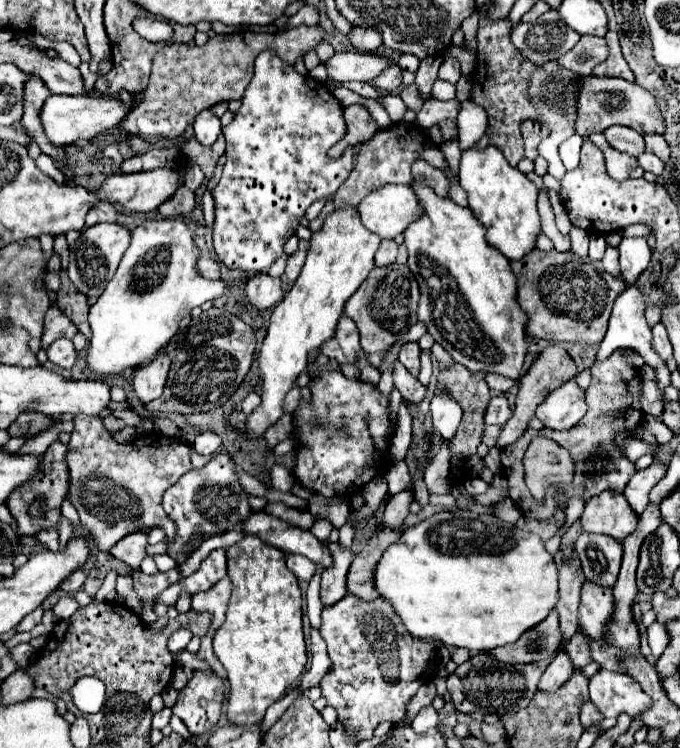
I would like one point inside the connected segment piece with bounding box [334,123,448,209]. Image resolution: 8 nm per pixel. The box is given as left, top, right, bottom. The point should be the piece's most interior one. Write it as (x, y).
(386, 158)

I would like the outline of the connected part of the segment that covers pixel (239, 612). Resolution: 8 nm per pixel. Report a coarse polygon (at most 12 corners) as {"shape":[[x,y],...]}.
{"shape":[[246,535],[214,653],[226,719],[262,721],[306,669],[284,553]]}

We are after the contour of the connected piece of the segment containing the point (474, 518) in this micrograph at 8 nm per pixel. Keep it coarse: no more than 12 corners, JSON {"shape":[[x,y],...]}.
{"shape":[[408,527],[374,587],[412,637],[490,651],[556,605],[538,535]]}

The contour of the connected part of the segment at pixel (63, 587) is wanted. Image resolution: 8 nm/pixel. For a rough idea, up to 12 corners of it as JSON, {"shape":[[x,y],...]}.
{"shape":[[76,569],[64,583],[60,583],[60,591],[76,593],[86,573]]}

